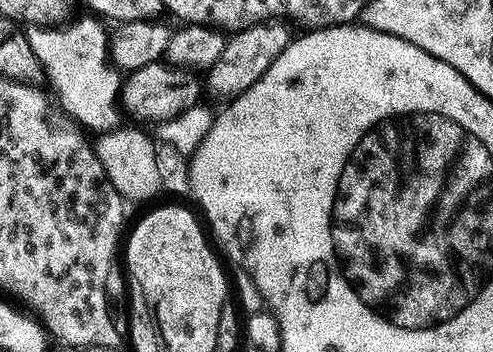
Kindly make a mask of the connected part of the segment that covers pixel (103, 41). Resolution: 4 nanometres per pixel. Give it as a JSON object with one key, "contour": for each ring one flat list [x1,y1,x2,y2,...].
{"contour":[[85,16,71,26,46,28,28,25,25,33,34,55,43,66,46,81,50,82,67,116,80,127,100,134,121,124,118,102,123,76,109,63,109,34,105,32,105,24,98,17]]}

